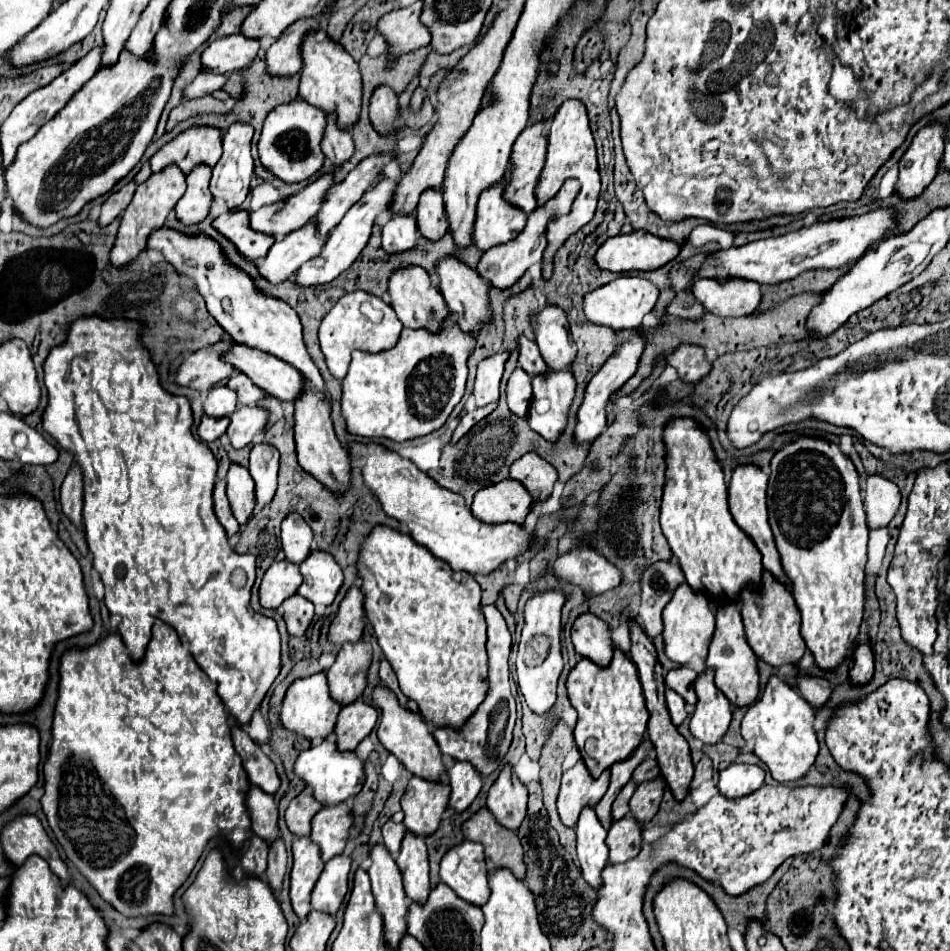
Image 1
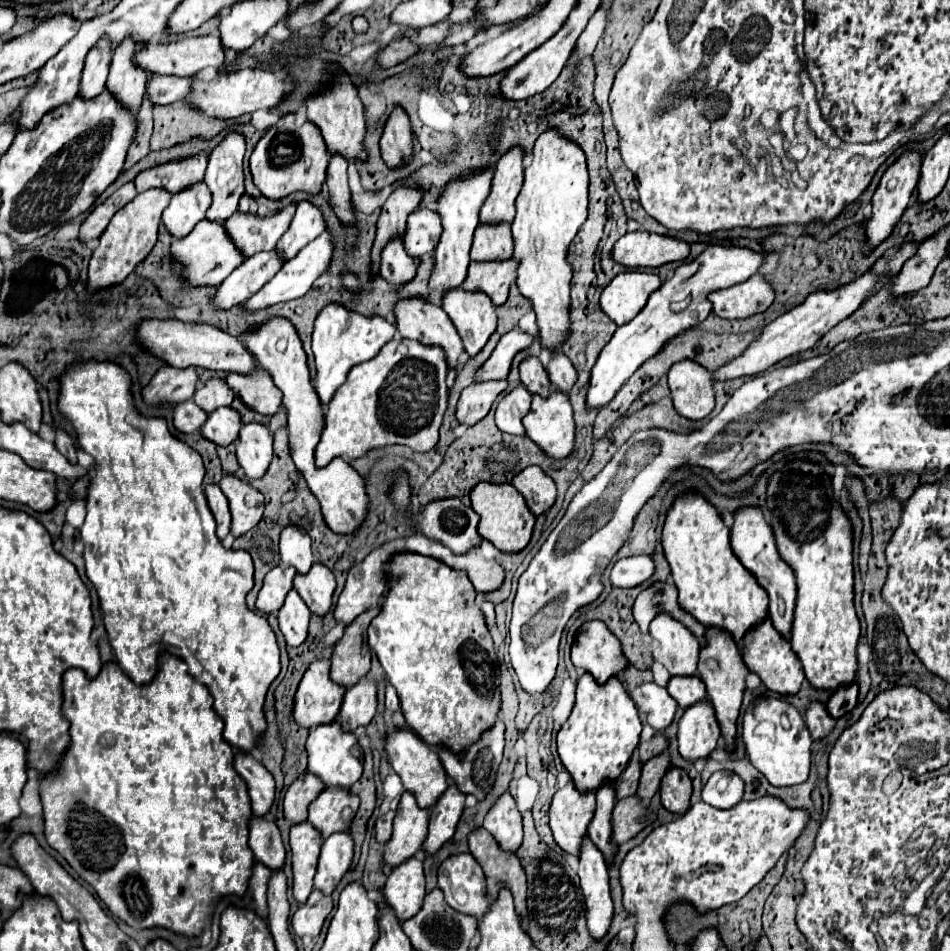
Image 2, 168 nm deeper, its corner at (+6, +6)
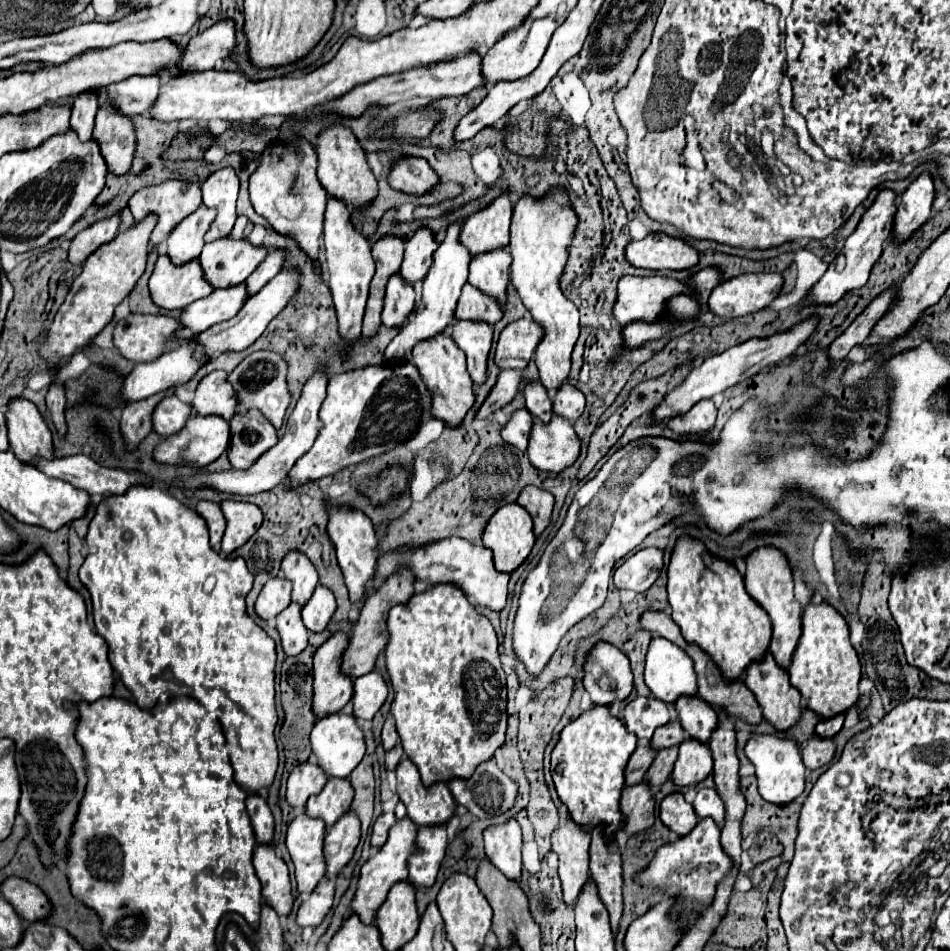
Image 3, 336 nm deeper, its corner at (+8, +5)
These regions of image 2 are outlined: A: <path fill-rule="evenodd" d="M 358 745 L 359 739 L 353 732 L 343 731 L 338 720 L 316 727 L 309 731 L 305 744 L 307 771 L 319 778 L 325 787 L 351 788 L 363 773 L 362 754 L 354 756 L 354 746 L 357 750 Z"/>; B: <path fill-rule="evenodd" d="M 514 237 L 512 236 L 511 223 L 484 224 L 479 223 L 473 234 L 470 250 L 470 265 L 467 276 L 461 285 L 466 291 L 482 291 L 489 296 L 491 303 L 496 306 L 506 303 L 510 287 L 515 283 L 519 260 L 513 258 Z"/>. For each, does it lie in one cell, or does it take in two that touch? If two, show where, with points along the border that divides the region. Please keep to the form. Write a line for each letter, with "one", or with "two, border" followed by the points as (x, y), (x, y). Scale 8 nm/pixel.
A: one
B: two, border (512, 257), (489, 259), (480, 262), (476, 260), (471, 261)

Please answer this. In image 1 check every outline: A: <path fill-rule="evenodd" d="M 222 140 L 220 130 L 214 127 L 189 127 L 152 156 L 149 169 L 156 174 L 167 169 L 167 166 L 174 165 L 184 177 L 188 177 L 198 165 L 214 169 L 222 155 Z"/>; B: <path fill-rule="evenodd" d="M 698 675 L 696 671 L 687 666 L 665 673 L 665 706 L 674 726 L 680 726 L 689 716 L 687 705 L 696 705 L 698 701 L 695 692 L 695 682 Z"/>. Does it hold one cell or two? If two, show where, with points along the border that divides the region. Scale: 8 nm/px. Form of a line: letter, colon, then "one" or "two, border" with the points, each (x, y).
A: one
B: two, border (666, 689), (673, 689), (684, 700), (686, 705)

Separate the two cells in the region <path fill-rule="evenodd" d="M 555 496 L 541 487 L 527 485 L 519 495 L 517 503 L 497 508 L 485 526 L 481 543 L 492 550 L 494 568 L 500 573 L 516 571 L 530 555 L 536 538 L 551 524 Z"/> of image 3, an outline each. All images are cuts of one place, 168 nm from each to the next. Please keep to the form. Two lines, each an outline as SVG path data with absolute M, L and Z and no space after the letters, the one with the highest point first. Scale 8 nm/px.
M527 485L520 493L517 505L526 509L532 517L535 537L542 535L551 524L554 504L555 496L538 486Z
M507 504L497 508L496 513L489 518L485 526L481 543L483 547L492 550L494 568L500 573L510 574L516 571L530 555L536 539L533 532L533 520L526 509L514 504Z

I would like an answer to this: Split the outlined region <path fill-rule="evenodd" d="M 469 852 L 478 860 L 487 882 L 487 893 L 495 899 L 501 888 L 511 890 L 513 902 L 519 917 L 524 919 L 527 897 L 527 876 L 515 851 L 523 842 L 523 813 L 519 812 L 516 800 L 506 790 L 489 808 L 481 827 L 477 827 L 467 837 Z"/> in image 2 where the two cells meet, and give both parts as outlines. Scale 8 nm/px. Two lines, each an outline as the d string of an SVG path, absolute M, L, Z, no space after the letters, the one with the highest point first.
M506 790L489 808L481 825L506 851L515 852L523 842L523 813Z
M483 827L469 833L467 842L469 852L484 871L488 895L495 899L501 888L508 888L513 894L517 914L524 919L527 911L527 876L519 856L499 847L494 836Z

